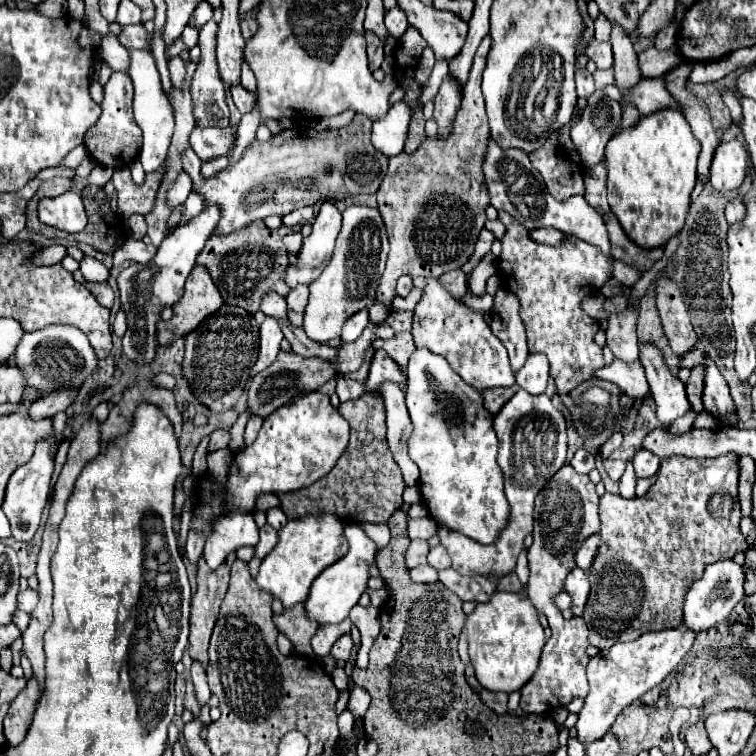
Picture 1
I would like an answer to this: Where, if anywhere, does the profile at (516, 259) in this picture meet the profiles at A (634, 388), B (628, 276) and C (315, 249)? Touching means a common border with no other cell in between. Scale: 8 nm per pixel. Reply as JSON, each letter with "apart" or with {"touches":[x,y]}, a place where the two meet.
{"A":{"touches":[597,368]},"B":{"touches":[611,268]},"C":"apart"}

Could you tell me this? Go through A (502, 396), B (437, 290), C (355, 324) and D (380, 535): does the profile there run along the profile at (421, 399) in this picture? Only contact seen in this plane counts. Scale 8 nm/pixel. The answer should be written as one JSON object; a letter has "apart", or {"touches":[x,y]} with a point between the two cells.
{"A":{"touches":[485,404]},"B":{"touches":[451,367]},"C":"apart","D":"apart"}

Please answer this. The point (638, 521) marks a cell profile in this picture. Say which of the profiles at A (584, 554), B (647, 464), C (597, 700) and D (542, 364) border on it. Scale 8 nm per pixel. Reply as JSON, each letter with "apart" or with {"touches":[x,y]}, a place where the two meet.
{"A":{"touches":[598,551]},"B":{"touches":[659,467]},"C":{"touches":[641,636]},"D":"apart"}

